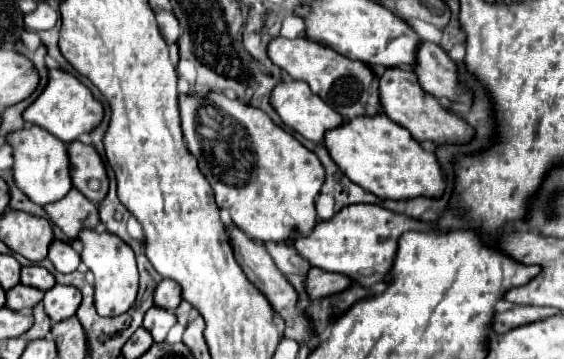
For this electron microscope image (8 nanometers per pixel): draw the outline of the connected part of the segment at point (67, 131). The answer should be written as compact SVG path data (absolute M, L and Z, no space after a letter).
M50 69L50 79L42 95L24 111L24 119L32 125L38 125L46 131L50 131L54 137L70 145L76 141L80 135L92 133L104 119L104 105L98 101L92 91L82 85L74 75L60 71L60 69Z

